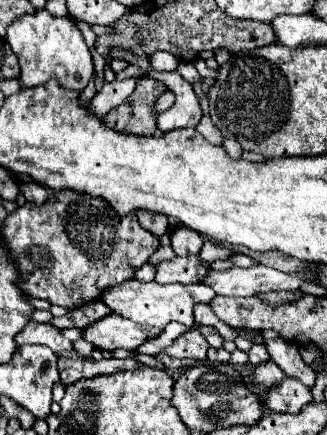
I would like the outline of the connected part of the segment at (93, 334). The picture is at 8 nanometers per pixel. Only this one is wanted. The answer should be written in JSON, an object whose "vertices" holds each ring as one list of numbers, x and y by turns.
{"vertices":[[105,316,93,324,89,324,83,332,83,338,91,342,99,350,113,352,117,348,123,350,137,350,145,340,157,338,163,330,159,328,145,328,131,320,123,320,121,316]]}

